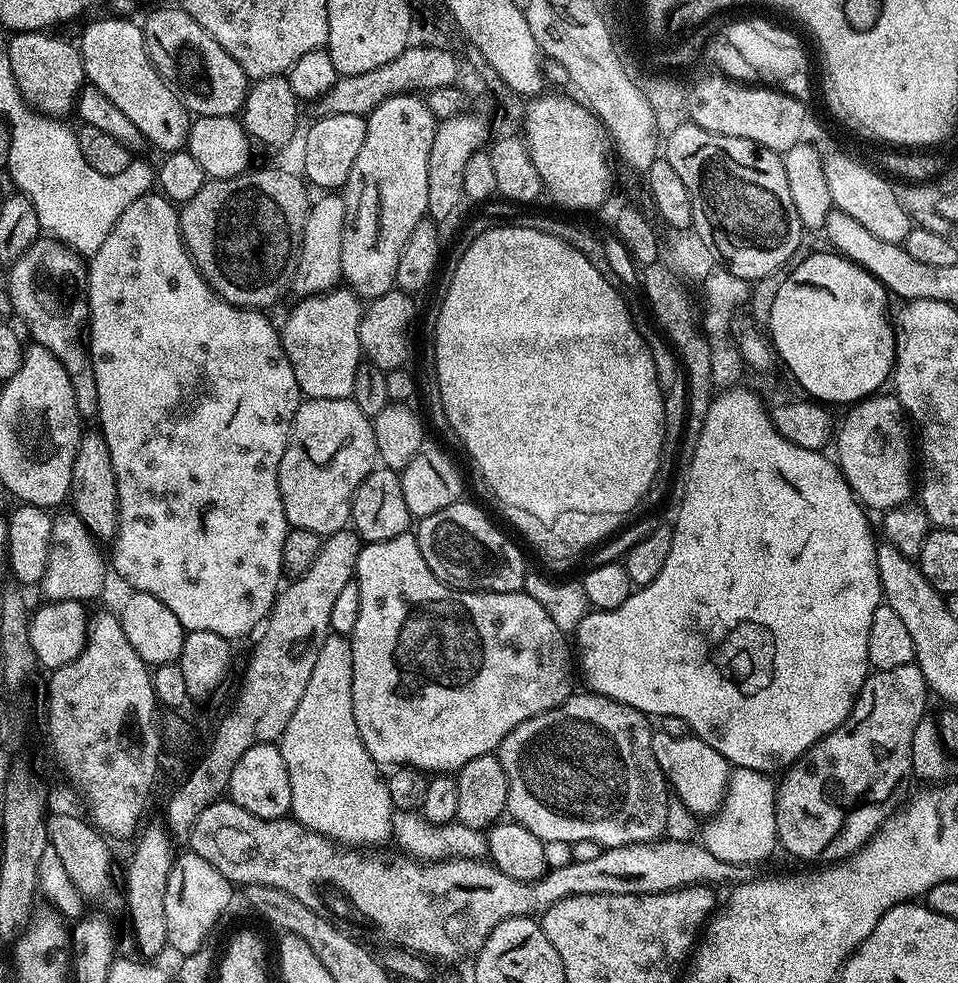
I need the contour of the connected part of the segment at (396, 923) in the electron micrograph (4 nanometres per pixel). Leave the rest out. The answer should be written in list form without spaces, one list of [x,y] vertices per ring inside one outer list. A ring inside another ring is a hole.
[[[230,798],[218,799],[206,806],[202,814],[198,814],[190,848],[198,854],[198,858],[206,858],[206,862],[210,862],[210,866],[214,866],[214,870],[232,881],[233,885],[274,886],[278,890],[286,890],[290,898],[298,898],[302,906],[316,904],[316,896],[312,896],[312,884],[316,884],[316,880],[336,880],[336,884],[344,884],[344,892],[348,892],[348,896],[352,896],[352,900],[360,904],[360,912],[364,912],[364,916],[372,916],[371,931],[376,931],[385,940],[385,945],[404,948],[432,962],[439,962],[443,956],[475,957],[484,947],[494,926],[519,916],[539,917],[547,908],[554,906],[554,902],[562,902],[562,898],[578,894],[652,896],[656,892],[691,888],[698,883],[709,886],[729,883],[728,885],[735,886],[755,880],[758,876],[757,869],[751,864],[731,864],[722,862],[722,858],[714,858],[714,854],[710,854],[710,850],[706,850],[703,843],[661,838],[650,844],[624,844],[620,848],[606,848],[601,850],[598,858],[590,858],[587,862],[573,860],[566,866],[549,868],[536,880],[519,880],[502,874],[502,870],[498,870],[484,858],[425,862],[399,850],[376,852],[380,850],[345,846],[321,832],[310,830],[305,824],[299,824],[295,818],[258,818],[250,814],[250,810],[242,810],[242,806],[238,806]]]

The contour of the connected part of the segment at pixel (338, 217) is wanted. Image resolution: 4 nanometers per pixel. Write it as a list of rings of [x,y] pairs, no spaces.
[[[320,194],[320,197],[311,201],[306,218],[306,226],[302,230],[302,242],[298,259],[295,261],[296,276],[292,279],[291,291],[306,297],[318,292],[326,292],[339,285],[342,280],[342,234],[346,222],[346,206],[344,197],[340,194]]]

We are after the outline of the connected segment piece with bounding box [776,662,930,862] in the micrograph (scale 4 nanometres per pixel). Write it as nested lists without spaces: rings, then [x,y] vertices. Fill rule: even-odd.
[[[915,662],[906,666],[898,666],[894,670],[886,670],[885,672],[873,671],[865,680],[863,688],[855,700],[851,713],[847,716],[842,726],[838,726],[829,735],[824,736],[823,740],[819,740],[814,747],[804,753],[791,768],[783,773],[782,781],[779,782],[776,789],[776,839],[781,849],[785,848],[792,856],[797,856],[800,860],[832,860],[831,862],[840,862],[858,851],[863,844],[867,844],[872,836],[882,827],[884,821],[897,809],[897,806],[888,800],[890,798],[890,790],[892,786],[900,780],[900,777],[909,775],[912,767],[912,759],[910,758],[910,746],[913,742],[914,726],[918,726],[918,722],[925,719],[924,703],[930,697],[930,689],[928,683],[924,680],[922,670]]]

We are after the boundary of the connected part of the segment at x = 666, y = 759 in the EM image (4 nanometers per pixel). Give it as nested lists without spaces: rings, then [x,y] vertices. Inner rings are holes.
[[[659,730],[652,733],[652,749],[654,758],[658,758],[658,766],[664,771],[675,799],[686,805],[697,818],[711,817],[719,812],[724,803],[724,795],[728,790],[730,765],[714,746],[706,746],[697,736],[691,734],[682,738],[670,738],[670,734],[662,734]]]

